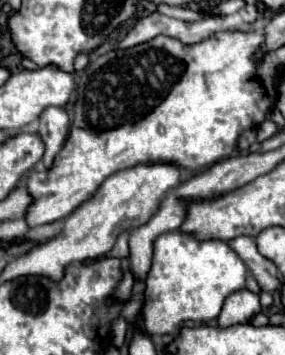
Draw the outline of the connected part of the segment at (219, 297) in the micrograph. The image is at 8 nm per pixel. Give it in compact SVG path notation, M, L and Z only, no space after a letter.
M182 231L164 233L154 241L152 267L144 279L142 327L150 335L176 335L182 321L212 321L224 299L244 289L246 265L226 241L198 241Z

